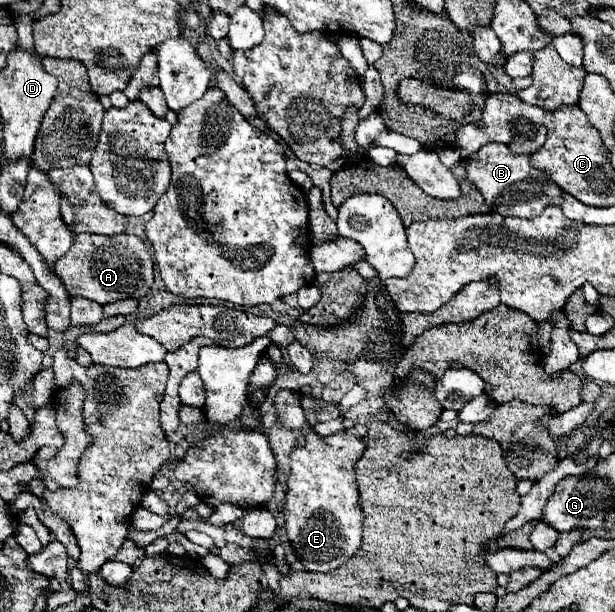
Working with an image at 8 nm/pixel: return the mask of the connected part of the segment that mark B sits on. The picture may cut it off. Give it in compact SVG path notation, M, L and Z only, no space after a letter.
M487 143L475 155L465 161L467 179L481 191L485 203L491 211L499 215L513 215L523 219L535 219L543 213L547 205L561 205L563 191L561 187L541 169L535 169L529 163L531 155L517 155L507 145L501 143Z

